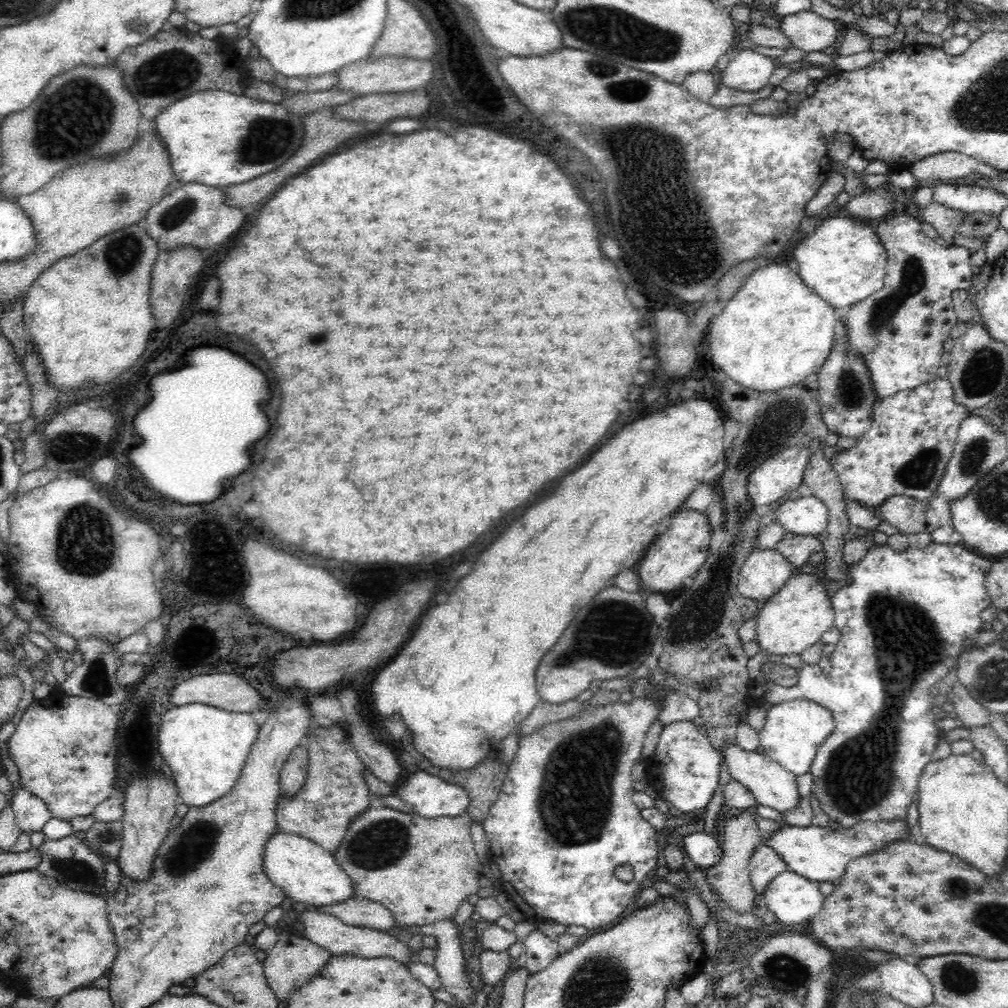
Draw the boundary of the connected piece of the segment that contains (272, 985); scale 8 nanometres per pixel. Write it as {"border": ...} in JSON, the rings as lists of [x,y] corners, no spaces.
{"border":[[[284,932],[277,935],[274,946],[262,957],[263,973],[266,984],[274,994],[276,1002],[282,1004],[292,996],[319,968],[328,960],[331,954],[312,944],[307,938],[294,938]]]}

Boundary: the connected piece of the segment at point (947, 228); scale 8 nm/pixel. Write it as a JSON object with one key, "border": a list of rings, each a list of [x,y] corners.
{"border":[[[934,200],[930,201],[930,204],[923,208],[923,214],[924,221],[935,228],[939,238],[946,240],[949,246],[957,244],[955,228],[962,218],[966,218],[968,215],[962,215],[958,211],[948,209]]]}

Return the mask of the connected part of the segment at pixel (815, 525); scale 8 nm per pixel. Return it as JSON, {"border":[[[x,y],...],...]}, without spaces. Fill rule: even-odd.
{"border":[[[808,494],[798,500],[784,502],[775,518],[788,531],[800,536],[815,536],[826,531],[828,507],[816,495]]]}

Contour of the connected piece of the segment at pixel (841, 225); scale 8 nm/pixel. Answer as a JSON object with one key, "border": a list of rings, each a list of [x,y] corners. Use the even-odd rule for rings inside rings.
{"border":[[[826,219],[802,240],[793,254],[803,283],[839,311],[854,306],[884,286],[887,252],[867,220]]]}

